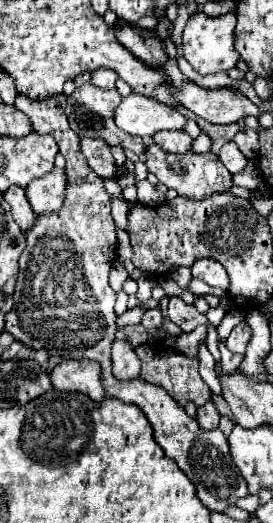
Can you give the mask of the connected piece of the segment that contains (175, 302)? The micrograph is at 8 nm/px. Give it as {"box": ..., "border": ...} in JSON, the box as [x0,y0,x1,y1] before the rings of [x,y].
{"box":[168,296,208,332],"border":[[[172,296],[172,298],[170,298],[168,318],[170,318],[176,326],[180,326],[182,332],[192,332],[198,324],[208,324],[206,314],[200,314],[194,306],[184,304],[178,296]]]}

